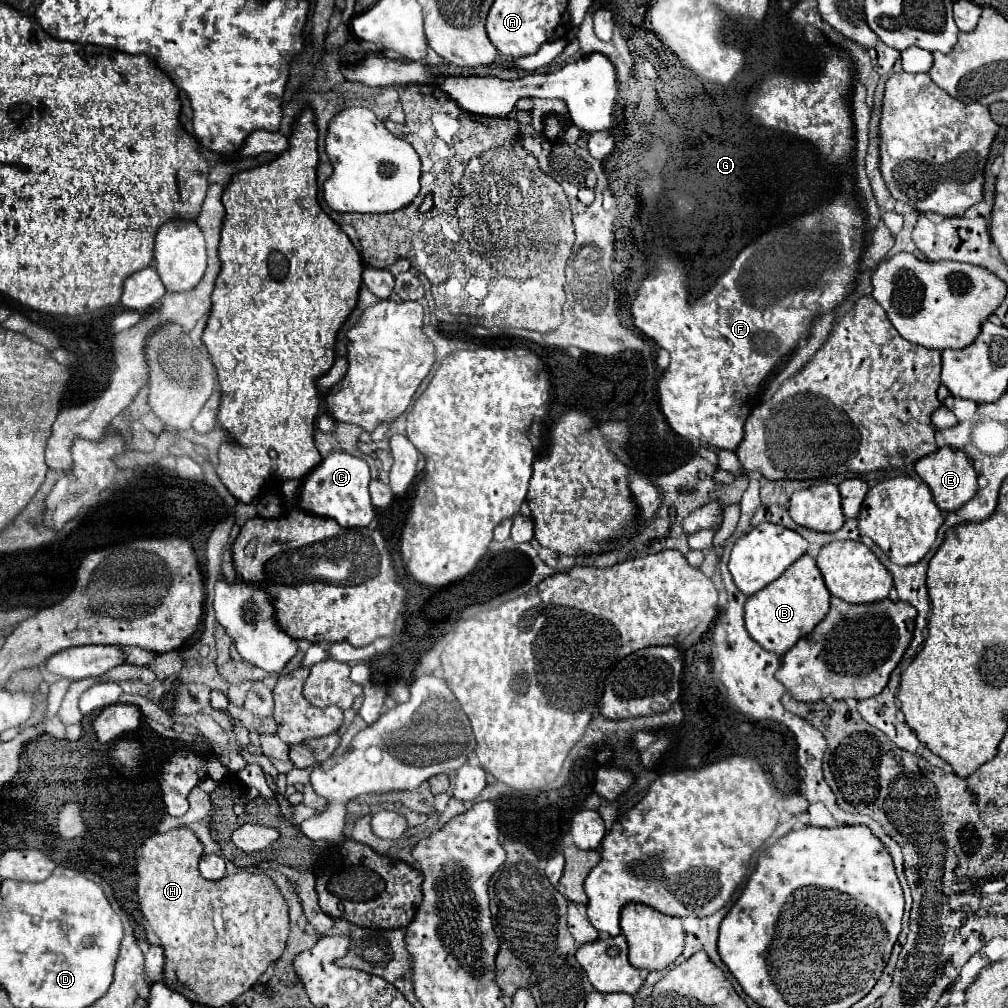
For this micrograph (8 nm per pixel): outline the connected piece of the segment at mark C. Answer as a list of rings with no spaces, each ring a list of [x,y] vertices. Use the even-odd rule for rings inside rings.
[[[332,452],[304,478],[298,506],[316,516],[332,516],[342,528],[364,528],[376,518],[374,506],[370,502],[369,484],[370,470],[362,458],[350,456],[346,452]]]

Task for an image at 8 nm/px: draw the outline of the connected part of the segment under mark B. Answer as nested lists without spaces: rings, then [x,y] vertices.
[[[804,554],[778,580],[746,600],[746,630],[768,652],[784,656],[800,638],[812,632],[830,610],[830,592],[816,562]]]

